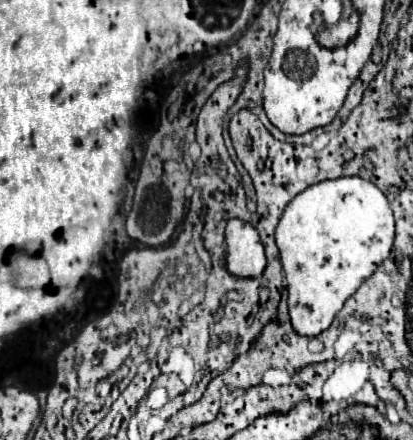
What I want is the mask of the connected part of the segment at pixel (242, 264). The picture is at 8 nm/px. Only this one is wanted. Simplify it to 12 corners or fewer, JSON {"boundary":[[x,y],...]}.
{"boundary":[[227,221],[225,269],[261,277],[265,253],[251,223]]}

